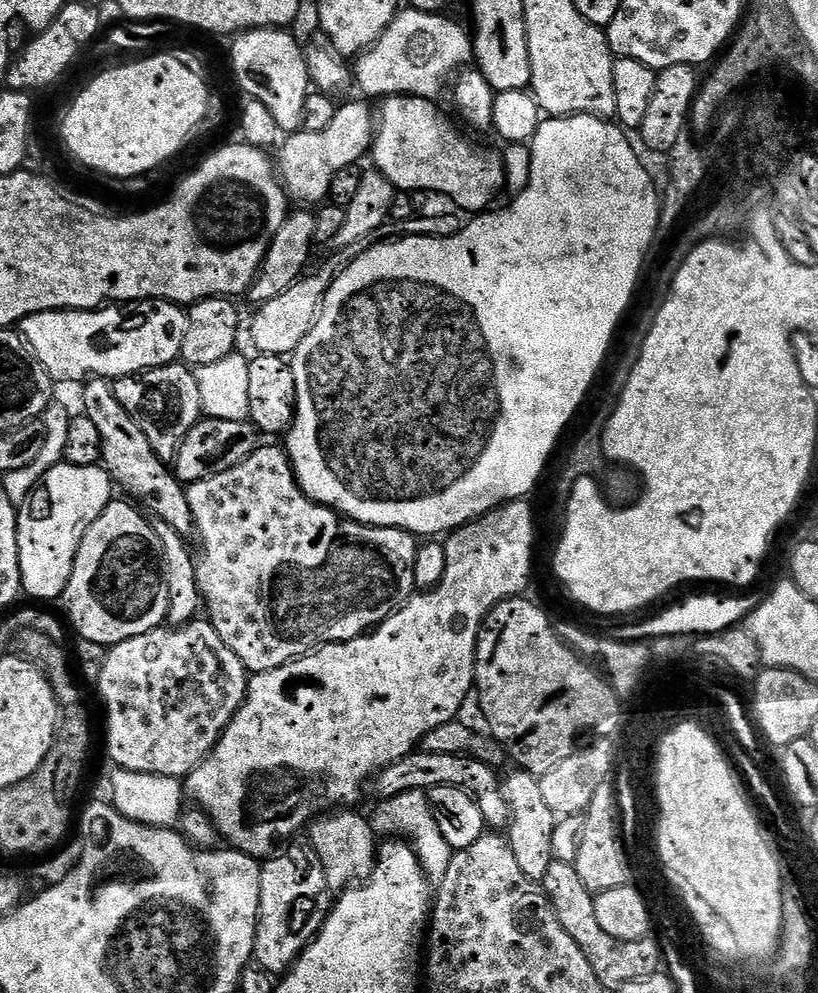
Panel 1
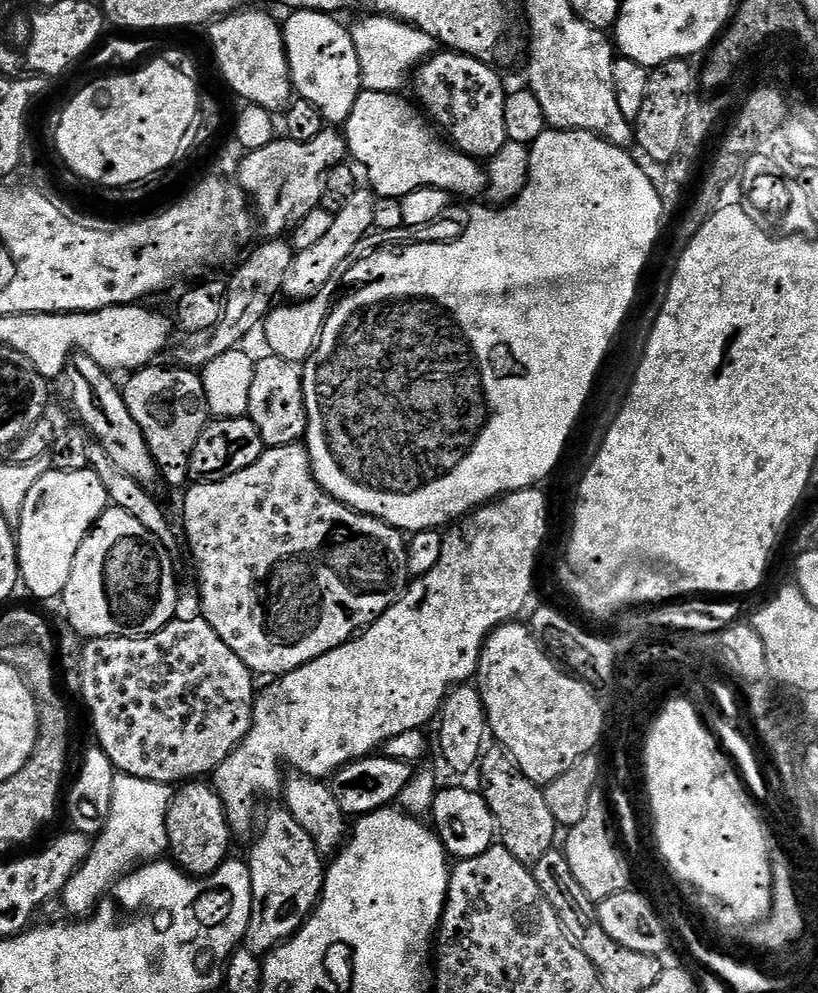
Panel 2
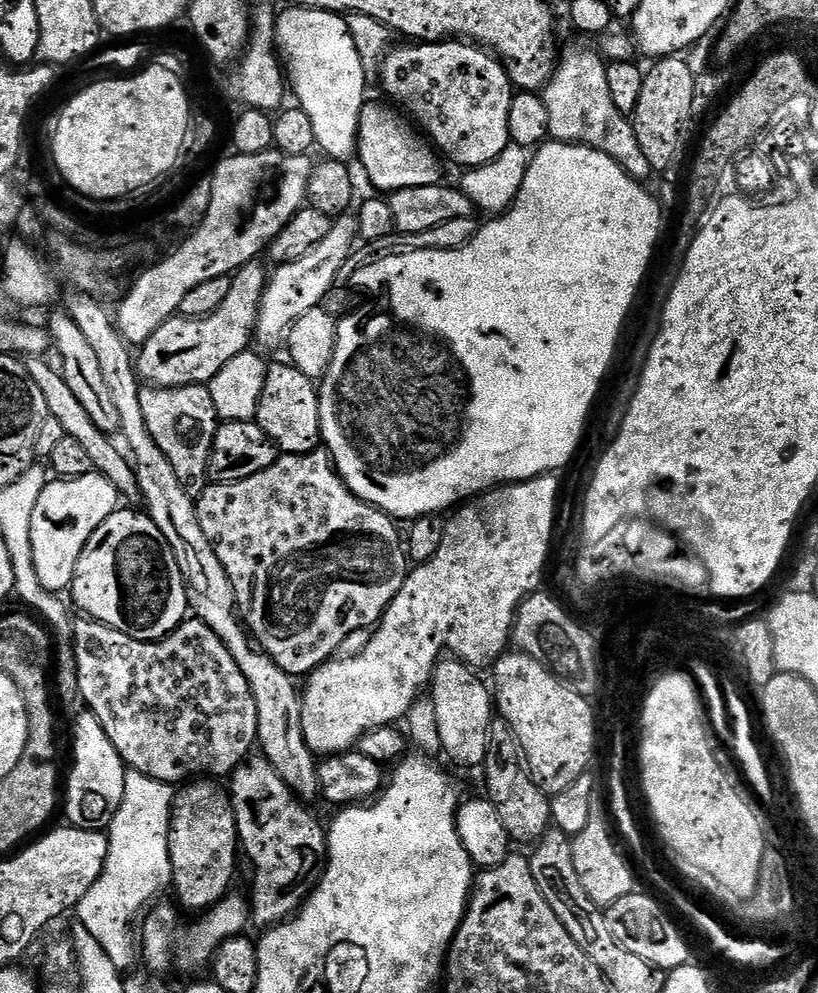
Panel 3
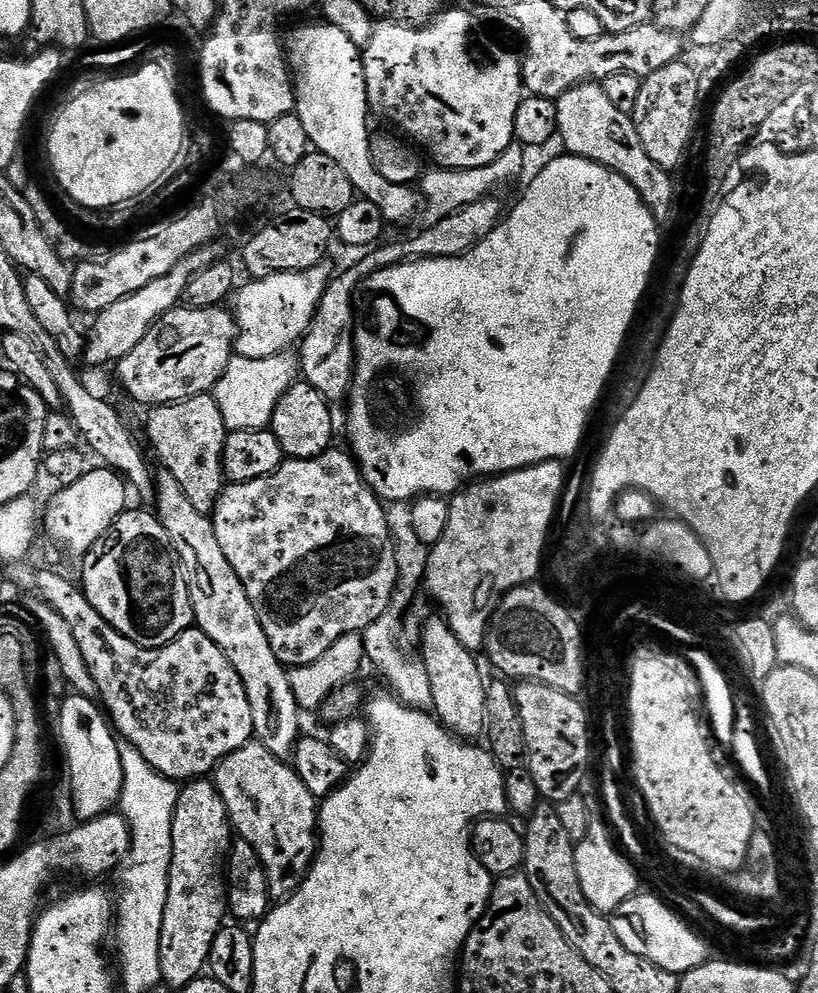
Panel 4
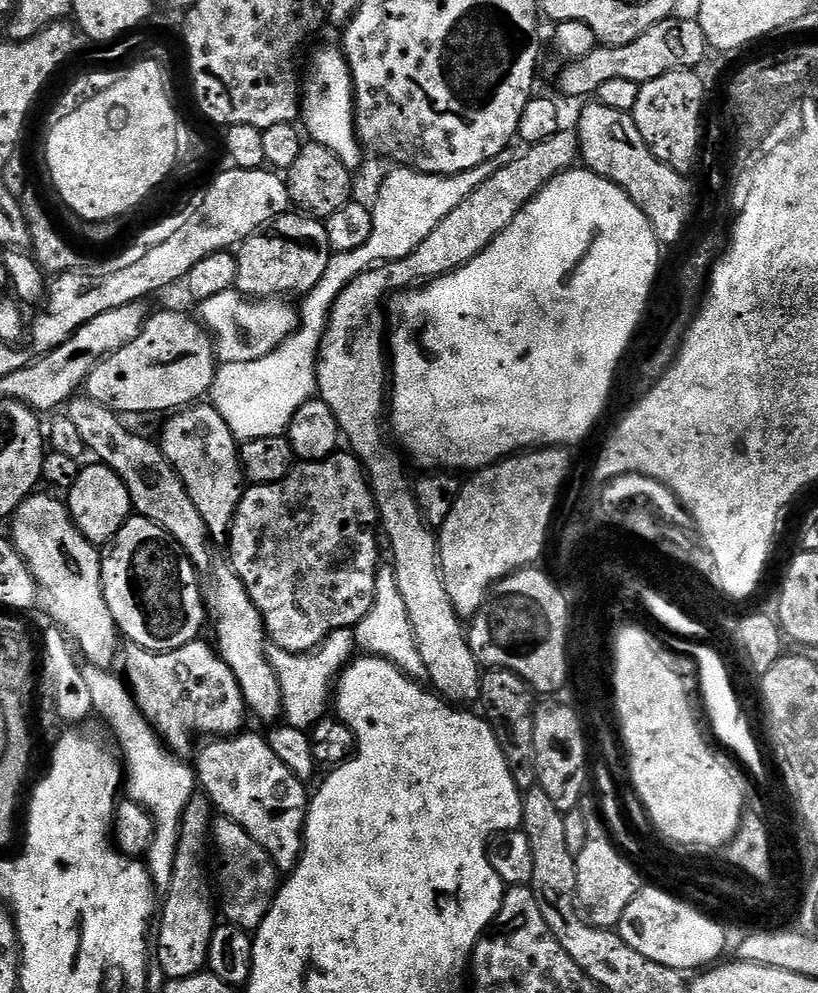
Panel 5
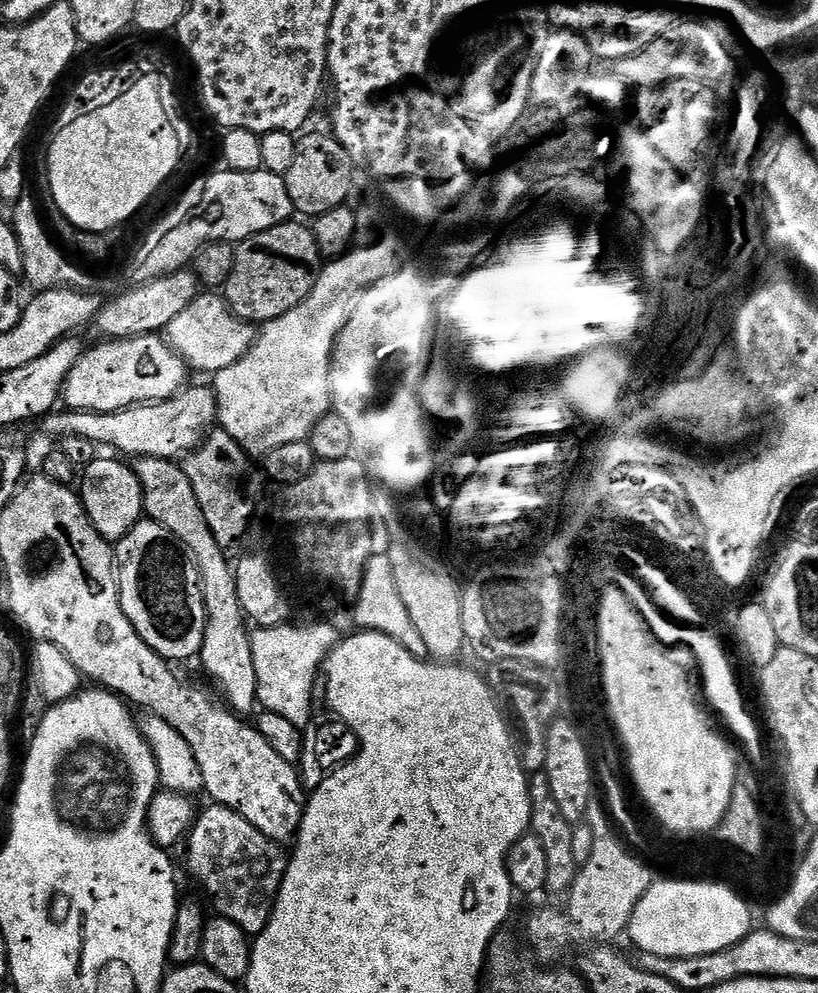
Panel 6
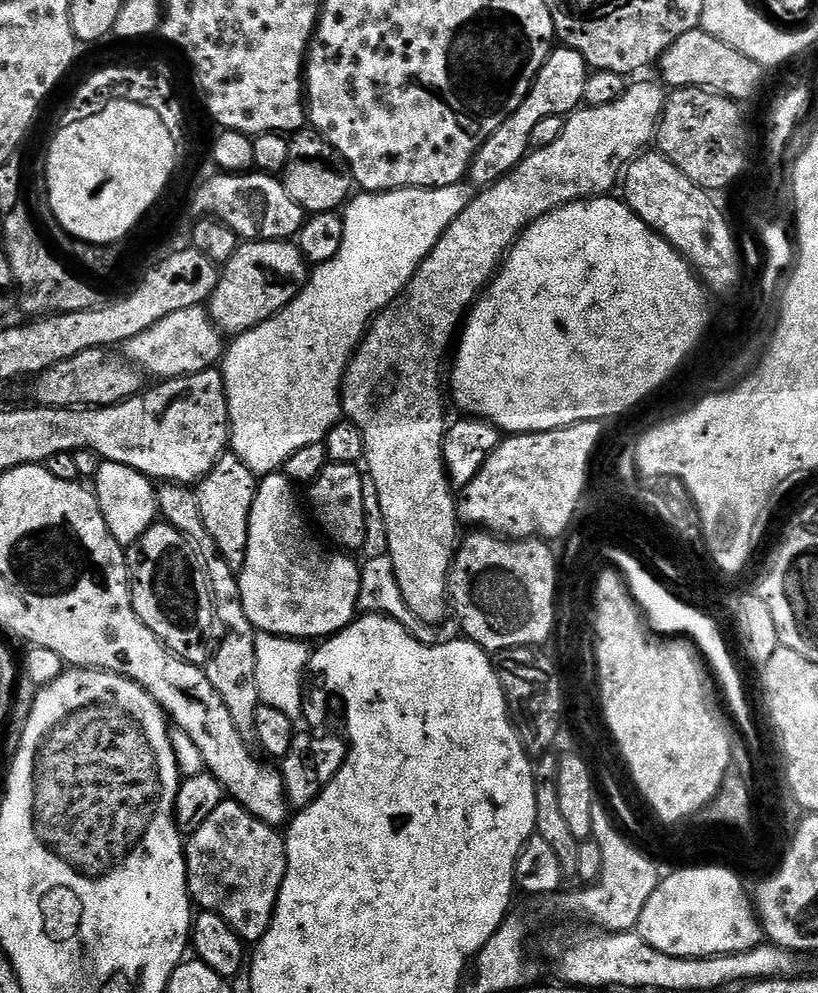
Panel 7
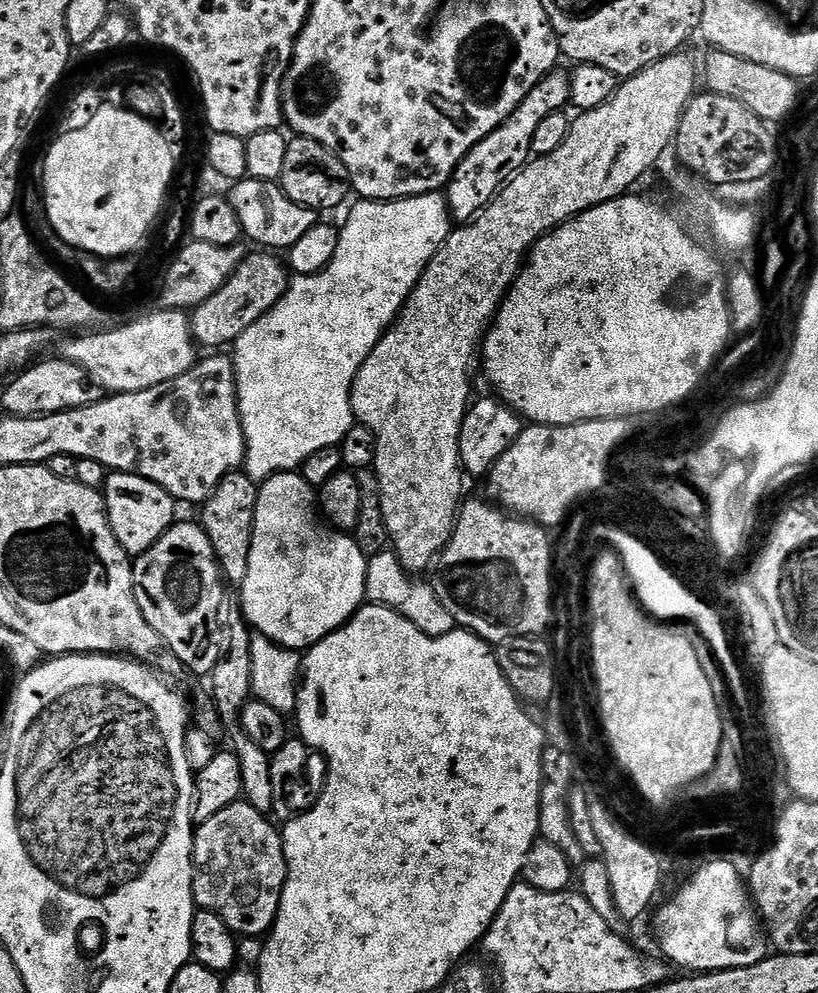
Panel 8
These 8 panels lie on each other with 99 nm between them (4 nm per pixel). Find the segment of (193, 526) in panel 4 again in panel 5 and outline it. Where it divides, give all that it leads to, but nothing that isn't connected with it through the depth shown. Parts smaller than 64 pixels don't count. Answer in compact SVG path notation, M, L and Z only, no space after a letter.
M229 566L217 570L212 593L209 591L206 596L206 604L211 615L212 612L216 615L215 647L226 662L226 666L230 666L234 678L238 678L245 709L251 715L253 712L260 720L279 721L284 711L282 692L278 686L278 678L268 661L264 620L260 617L260 611L254 606L246 586L236 577L235 567Z

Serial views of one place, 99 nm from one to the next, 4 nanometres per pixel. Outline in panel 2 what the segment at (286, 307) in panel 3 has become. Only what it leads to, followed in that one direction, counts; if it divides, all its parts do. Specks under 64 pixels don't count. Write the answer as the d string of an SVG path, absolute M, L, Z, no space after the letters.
M360 186L354 194L350 194L350 202L342 206L342 210L334 213L334 226L326 233L317 244L310 246L310 250L296 252L292 257L290 271L286 273L283 295L293 301L308 300L325 291L336 272L336 267L355 250L360 244L360 239L374 228L374 210L377 197L367 187Z

